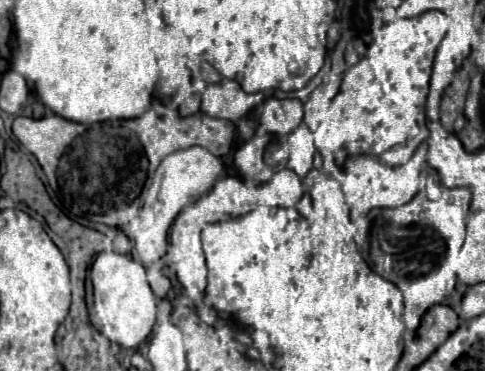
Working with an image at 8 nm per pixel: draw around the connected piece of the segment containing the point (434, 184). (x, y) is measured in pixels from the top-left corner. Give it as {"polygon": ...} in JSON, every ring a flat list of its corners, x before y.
{"polygon":[[428,150,426,155,425,167,420,171,420,177,418,177,418,191,416,193,428,193,430,199,440,199,442,191,440,191,440,185,442,183,442,177,440,177,440,171,438,167,430,167,430,161,428,161]]}

